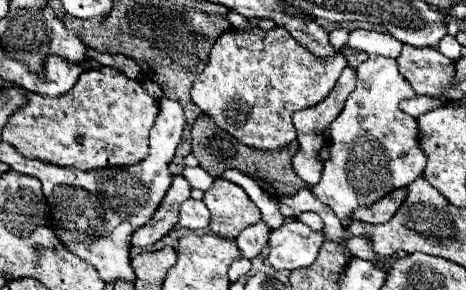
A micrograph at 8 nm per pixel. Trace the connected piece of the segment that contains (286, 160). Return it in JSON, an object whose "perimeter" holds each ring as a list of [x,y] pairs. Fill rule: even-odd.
{"perimeter":[[[200,115],[192,125],[192,153],[200,161],[200,167],[206,173],[218,177],[224,169],[238,169],[240,173],[252,177],[264,191],[268,191],[274,197],[294,195],[300,189],[310,187],[306,181],[300,181],[300,177],[292,167],[292,157],[298,153],[298,149],[300,149],[298,141],[292,141],[288,147],[280,151],[260,151],[246,147],[240,141],[236,141],[232,135],[224,133],[224,129],[220,129],[208,115]]]}

